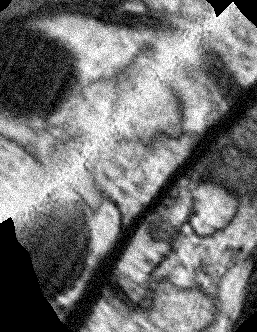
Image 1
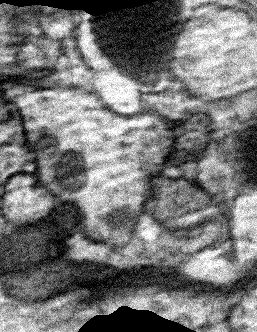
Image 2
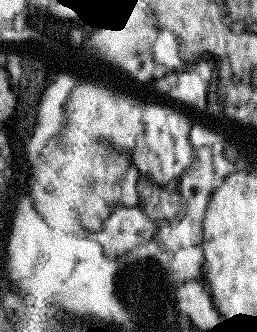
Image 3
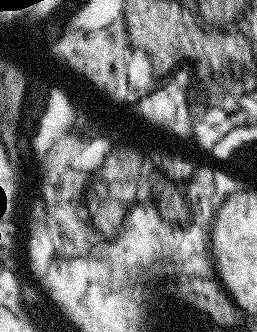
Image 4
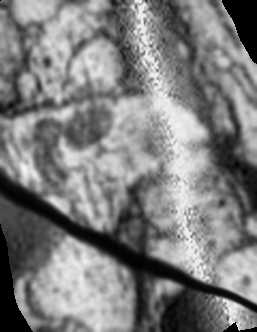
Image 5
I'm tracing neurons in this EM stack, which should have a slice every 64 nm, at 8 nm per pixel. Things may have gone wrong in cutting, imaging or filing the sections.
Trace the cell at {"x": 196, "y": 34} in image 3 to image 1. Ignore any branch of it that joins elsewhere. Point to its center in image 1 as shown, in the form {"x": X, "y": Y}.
{"x": 186, "y": 314}

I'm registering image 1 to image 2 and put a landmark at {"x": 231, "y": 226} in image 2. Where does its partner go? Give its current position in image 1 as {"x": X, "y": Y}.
{"x": 123, "y": 67}

